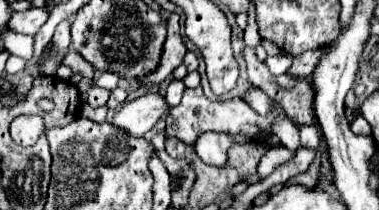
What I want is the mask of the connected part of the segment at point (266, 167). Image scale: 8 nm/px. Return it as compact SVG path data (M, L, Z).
M273 147L273 149L269 149L269 153L265 153L263 159L261 159L261 163L257 165L257 175L259 175L259 177L267 177L279 163L291 159L289 153L291 153L291 151L287 151L285 147L277 147L277 149Z

